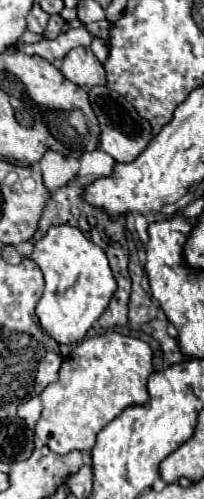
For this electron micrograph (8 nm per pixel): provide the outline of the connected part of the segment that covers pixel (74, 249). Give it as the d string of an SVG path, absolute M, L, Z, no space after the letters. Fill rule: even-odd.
M54 226L48 228L48 232L34 244L34 252L30 258L38 264L46 280L44 296L36 306L40 326L58 344L80 342L106 310L112 294L116 292L116 280L110 272L106 254L78 228Z

